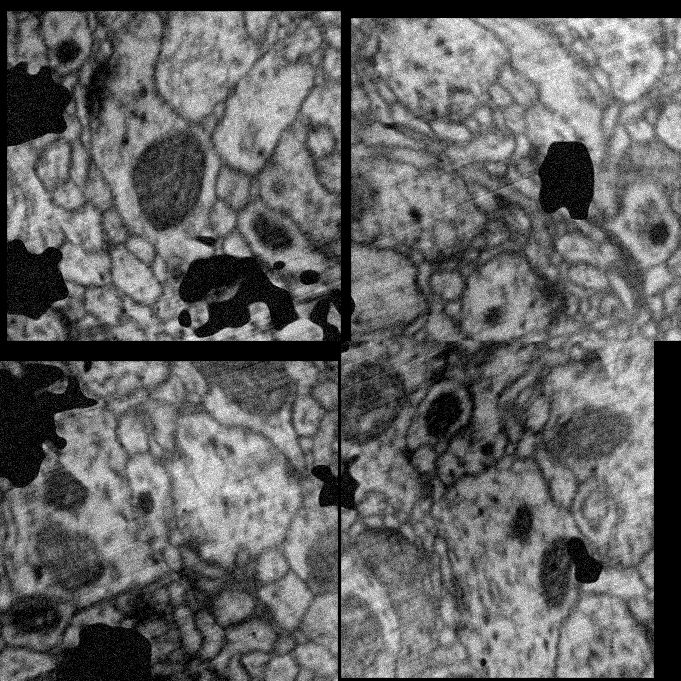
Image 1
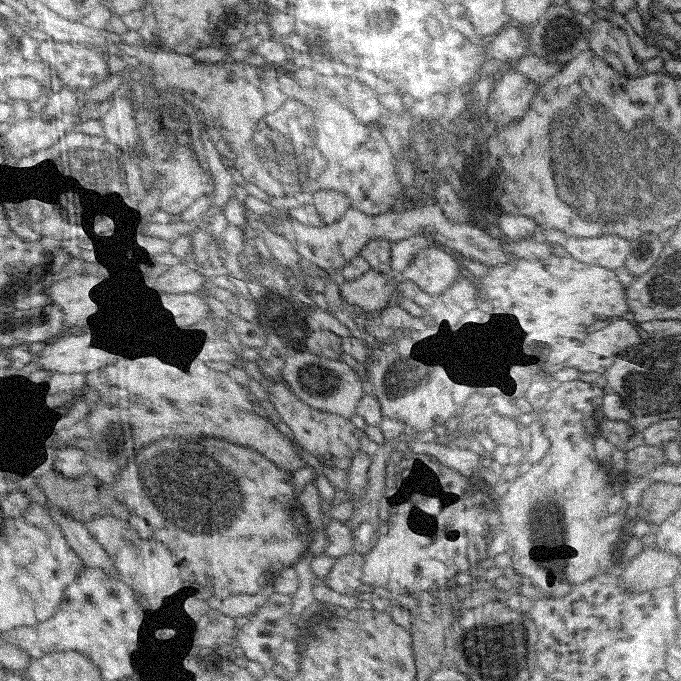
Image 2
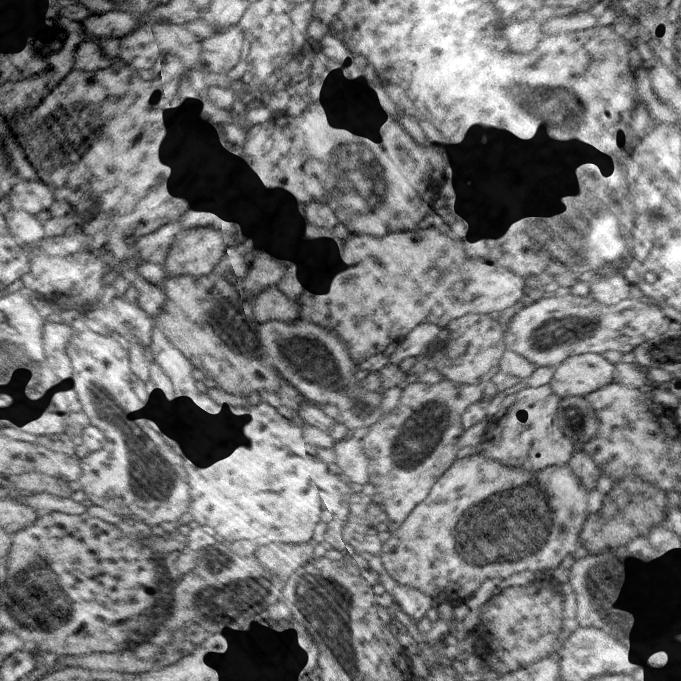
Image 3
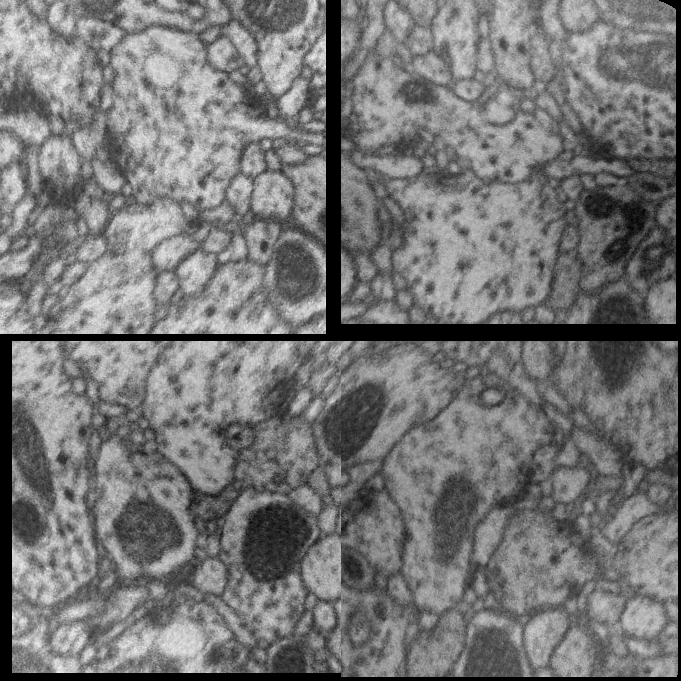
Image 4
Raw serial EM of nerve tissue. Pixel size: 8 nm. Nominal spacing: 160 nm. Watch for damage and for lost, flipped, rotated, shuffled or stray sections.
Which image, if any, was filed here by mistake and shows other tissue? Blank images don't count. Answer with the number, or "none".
none

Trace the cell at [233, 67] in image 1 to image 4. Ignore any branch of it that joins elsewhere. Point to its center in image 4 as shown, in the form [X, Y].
[437, 481]

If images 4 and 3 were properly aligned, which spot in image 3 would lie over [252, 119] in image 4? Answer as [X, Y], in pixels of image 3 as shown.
[95, 227]

